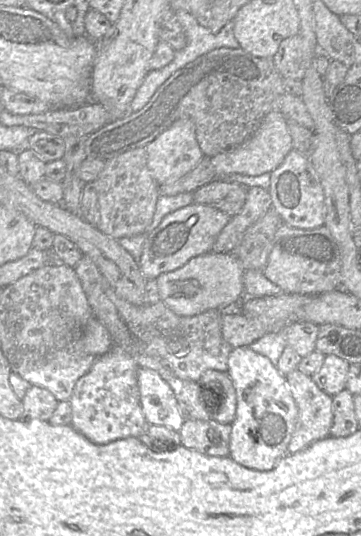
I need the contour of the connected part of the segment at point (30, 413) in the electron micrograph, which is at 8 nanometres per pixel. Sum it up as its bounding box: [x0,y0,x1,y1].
[19,385,59,422]

